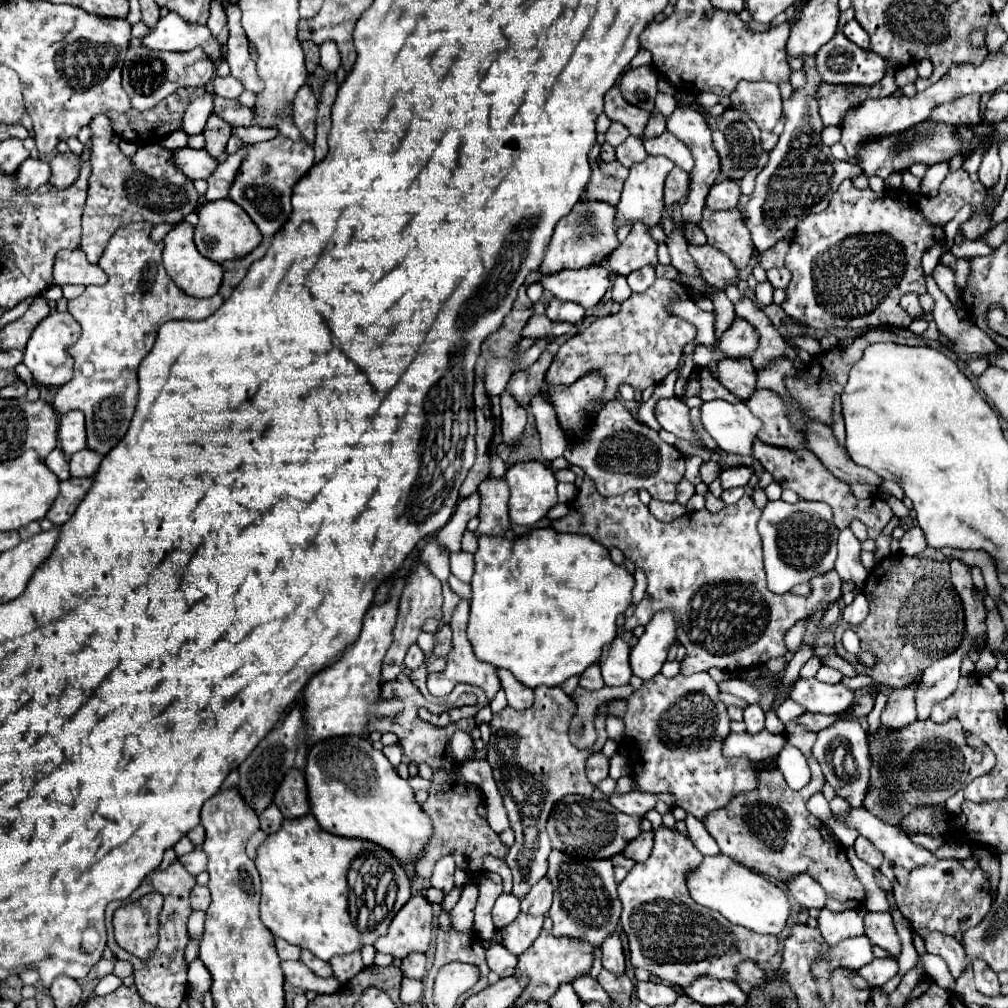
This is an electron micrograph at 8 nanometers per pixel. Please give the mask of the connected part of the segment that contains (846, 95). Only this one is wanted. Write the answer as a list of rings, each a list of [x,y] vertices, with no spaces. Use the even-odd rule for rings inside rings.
[[[828,85],[818,87],[816,99],[820,99],[820,119],[824,125],[840,125],[842,115],[862,101],[860,85]]]

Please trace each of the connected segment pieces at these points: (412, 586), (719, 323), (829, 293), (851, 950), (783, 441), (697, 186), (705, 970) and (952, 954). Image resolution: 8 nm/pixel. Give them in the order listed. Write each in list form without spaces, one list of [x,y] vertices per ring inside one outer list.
[[[414,563],[412,575],[408,577],[408,585],[402,591],[402,597],[400,597],[398,623],[394,627],[394,643],[390,645],[390,649],[388,649],[386,657],[384,657],[384,663],[382,663],[382,681],[392,681],[392,679],[398,677],[398,673],[402,671],[404,655],[406,655],[408,647],[420,635],[422,623],[428,617],[436,617],[436,619],[442,617],[442,585],[440,585],[440,581],[426,567],[422,567],[420,563]]]
[[[720,289],[720,295],[712,299],[714,303],[714,311],[716,311],[716,335],[720,337],[724,329],[728,329],[728,325],[732,325],[732,319],[736,317],[734,313],[734,303],[726,297],[726,293]]]
[[[960,167],[950,171],[940,185],[936,197],[924,197],[920,193],[912,195],[908,191],[886,191],[882,195],[872,193],[870,189],[856,189],[852,181],[842,181],[838,191],[832,195],[828,209],[822,213],[808,215],[796,225],[794,239],[786,253],[786,269],[792,273],[792,281],[786,289],[786,301],[782,309],[788,317],[798,319],[814,329],[864,329],[864,327],[902,327],[908,329],[912,319],[900,307],[900,297],[904,293],[926,293],[926,277],[920,265],[924,251],[936,243],[944,243],[944,231],[934,231],[944,227],[956,211],[970,203],[972,211],[982,207],[986,197],[986,187],[976,181],[972,183],[968,173]]]
[[[866,935],[844,939],[836,947],[830,947],[828,953],[820,961],[816,961],[812,965],[814,979],[816,979],[818,989],[822,991],[824,999],[830,997],[828,977],[830,977],[830,971],[832,969],[836,969],[838,965],[840,967],[850,967],[850,969],[860,969],[866,963],[870,963],[872,959],[874,959],[872,943],[870,943],[870,939]]]
[[[756,389],[752,393],[752,399],[748,399],[748,409],[762,421],[762,429],[758,439],[776,445],[776,447],[790,447],[790,449],[802,449],[804,437],[796,427],[790,425],[786,407],[780,401],[780,397],[766,389]]]
[[[676,107],[674,113],[666,119],[666,127],[672,135],[676,135],[682,143],[686,143],[692,151],[692,157],[694,157],[694,169],[690,173],[692,177],[692,185],[690,185],[690,195],[688,195],[688,201],[682,205],[682,219],[684,221],[690,221],[690,223],[700,223],[702,219],[702,209],[704,209],[704,201],[706,201],[706,195],[708,195],[708,189],[712,187],[712,183],[718,179],[720,175],[720,161],[718,161],[718,155],[712,147],[712,137],[710,137],[710,127],[708,123],[704,121],[704,117],[694,111],[694,109],[688,109],[688,107]]]
[[[666,825],[654,829],[656,839],[650,857],[644,863],[636,863],[626,879],[618,885],[618,897],[622,901],[622,929],[628,937],[630,945],[630,963],[634,967],[646,969],[648,973],[668,981],[670,985],[688,985],[698,975],[712,975],[716,979],[730,979],[734,981],[734,969],[740,961],[770,961],[772,955],[778,951],[778,937],[774,935],[760,935],[752,929],[732,925],[724,919],[718,911],[706,909],[698,905],[688,889],[686,889],[686,873],[702,863],[702,853],[692,845],[692,841],[676,829],[668,829]]]
[[[932,931],[930,935],[924,937],[924,945],[926,945],[928,953],[940,955],[948,963],[948,969],[954,977],[960,977],[960,973],[966,967],[966,957],[964,957],[962,945],[954,937]]]

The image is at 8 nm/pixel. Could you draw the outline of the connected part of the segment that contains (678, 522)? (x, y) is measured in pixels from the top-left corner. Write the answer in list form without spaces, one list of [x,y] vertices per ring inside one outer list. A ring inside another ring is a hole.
[[[586,475],[576,499],[568,505],[568,515],[550,521],[550,527],[560,533],[590,535],[608,549],[618,547],[630,561],[634,561],[638,569],[646,573],[648,579],[646,595],[636,605],[634,615],[626,619],[624,629],[632,631],[638,625],[646,625],[662,609],[674,611],[674,619],[678,623],[676,637],[686,647],[686,659],[682,661],[680,673],[692,675],[698,671],[708,671],[712,667],[726,669],[726,671],[760,667],[768,659],[784,655],[786,631],[798,619],[812,615],[822,603],[820,597],[802,597],[794,593],[776,595],[768,591],[764,581],[764,567],[762,567],[762,541],[756,529],[756,521],[760,513],[762,511],[754,505],[752,497],[744,495],[738,503],[724,507],[716,515],[710,513],[708,509],[702,509],[696,513],[686,513],[674,519],[672,523],[662,523],[654,519],[654,515],[640,501],[636,491],[626,491],[624,495],[616,495],[616,497],[602,497],[596,491],[596,485]]]

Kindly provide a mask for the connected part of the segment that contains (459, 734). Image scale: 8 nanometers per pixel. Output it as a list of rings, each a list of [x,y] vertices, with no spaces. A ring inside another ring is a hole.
[[[456,731],[456,733],[452,735],[452,739],[450,739],[450,749],[452,749],[454,759],[456,759],[460,765],[472,761],[472,759],[474,759],[474,753],[476,753],[474,741],[472,741],[470,735],[464,733],[464,731]]]

